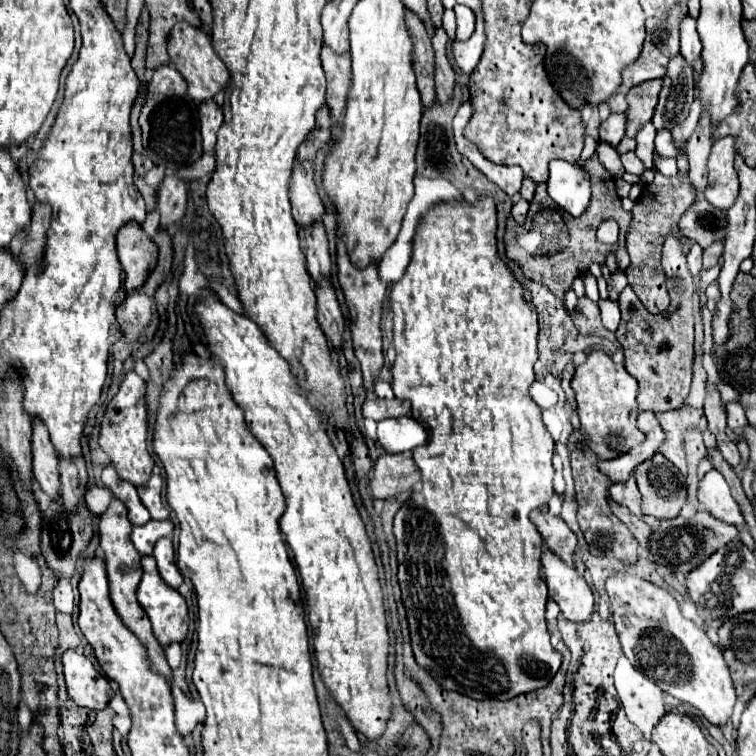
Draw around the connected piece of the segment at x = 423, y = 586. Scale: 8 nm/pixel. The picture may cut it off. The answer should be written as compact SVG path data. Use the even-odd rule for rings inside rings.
M489 197L479 199L477 203L459 201L453 207L449 203L439 203L435 209L431 209L419 223L415 241L413 241L413 259L405 271L405 275L393 285L391 289L391 309L393 309L393 343L395 343L395 363L391 366L392 388L397 399L411 399L411 413L423 423L427 429L429 441L417 449L413 449L413 461L417 463L421 471L423 489L411 493L411 497L401 505L401 509L395 515L393 521L393 535L397 539L397 563L399 563L399 587L401 587L401 599L407 611L409 621L409 633L411 633L411 647L415 661L421 669L425 669L445 691L457 691L465 693L473 699L513 699L521 693L529 693L535 689L545 687L553 675L561 667L561 653L557 653L551 647L549 633L545 627L545 605L547 605L547 585L541 579L541 553L543 543L541 535L535 529L535 525L529 519L529 513L539 509L547 511L547 503L553 495L553 451L555 441L551 433L547 431L541 409L529 395L529 387L535 381L533 365L537 361L537 313L527 297L527 291L519 281L515 281L509 267L503 263L497 251L497 213L495 203ZM457 591L491 591L491 601L497 601L497 607L507 607L507 617L513 617L517 621L517 645L511 649L501 649L501 655L495 649L479 649L475 647L461 623L457 605L455 605L455 593Z

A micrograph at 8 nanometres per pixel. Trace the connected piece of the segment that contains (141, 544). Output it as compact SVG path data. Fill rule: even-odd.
M169 519L165 521L149 521L141 527L133 527L131 533L131 541L135 545L135 549L141 555L151 555L153 553L153 545L157 543L157 539L171 535L173 533L173 523Z

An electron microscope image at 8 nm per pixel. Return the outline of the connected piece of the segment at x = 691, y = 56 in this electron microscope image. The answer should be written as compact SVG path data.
M691 17L683 19L681 23L681 55L685 55L685 61L689 61L691 67L701 57L701 39L697 35L695 25L697 21Z

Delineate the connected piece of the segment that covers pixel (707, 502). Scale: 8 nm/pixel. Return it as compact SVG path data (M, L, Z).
M709 471L701 479L701 491L697 493L697 499L705 507L705 511L709 511L713 517L739 529L745 525L743 513L737 501L733 499L725 477L719 471Z

